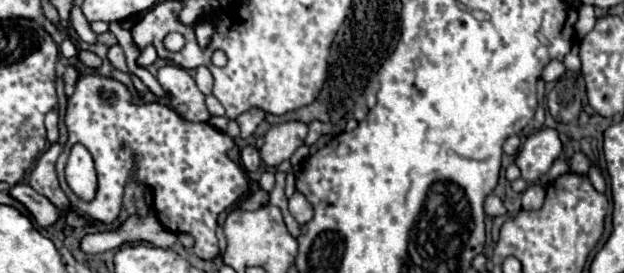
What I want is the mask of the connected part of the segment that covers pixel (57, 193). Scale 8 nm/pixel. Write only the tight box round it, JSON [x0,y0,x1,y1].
[28,143,70,211]

